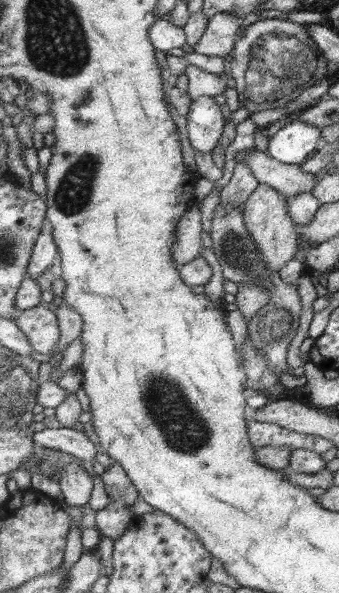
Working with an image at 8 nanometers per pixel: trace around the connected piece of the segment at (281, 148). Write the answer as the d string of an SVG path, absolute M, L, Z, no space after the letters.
M289 121L270 138L269 154L281 163L302 165L323 143L320 132L321 127L315 127L310 122Z

